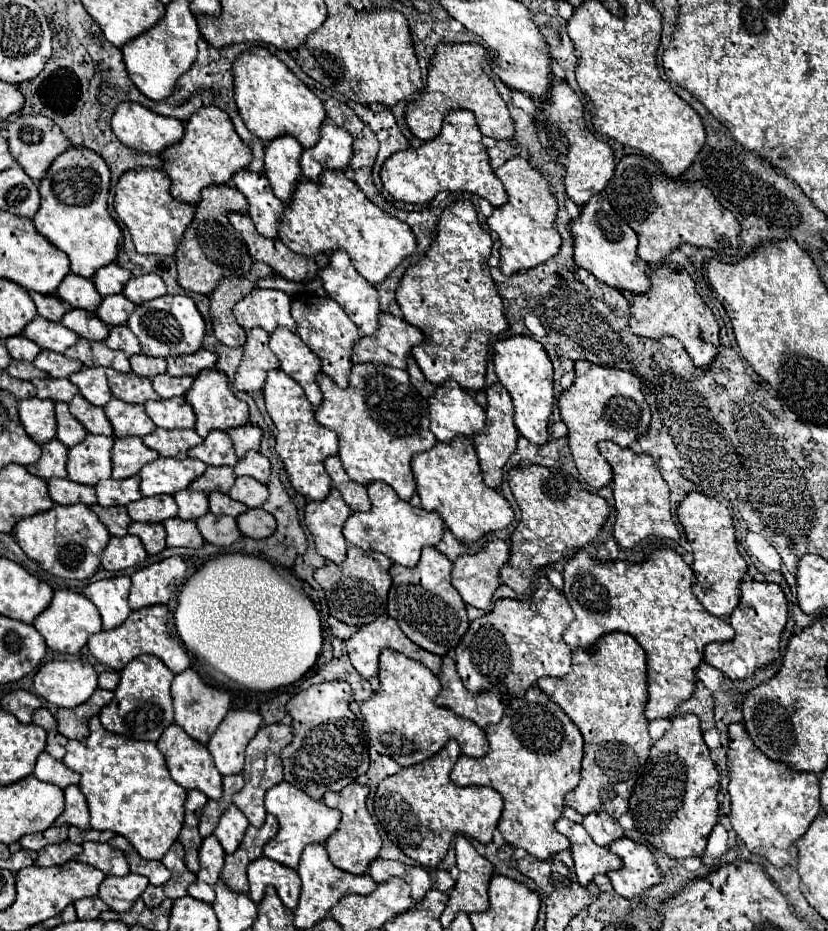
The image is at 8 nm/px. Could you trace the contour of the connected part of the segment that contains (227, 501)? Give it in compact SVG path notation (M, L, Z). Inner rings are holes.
M213 492L213 494L209 494L209 510L213 514L227 514L227 516L237 518L239 514L243 514L247 510L247 506L241 504L241 502L231 500L227 494Z

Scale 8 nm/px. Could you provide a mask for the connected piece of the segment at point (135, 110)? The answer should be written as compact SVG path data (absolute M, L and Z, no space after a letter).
M121 102L111 120L115 136L129 148L159 154L183 136L183 122L159 116L137 102Z

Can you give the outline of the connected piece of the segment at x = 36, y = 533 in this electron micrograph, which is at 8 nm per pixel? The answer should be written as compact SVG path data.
M83 504L73 506L53 506L47 512L39 512L31 518L19 520L13 528L13 536L21 550L27 554L27 558L41 564L43 570L47 570L53 576L65 578L65 580L87 580L91 578L99 568L99 556L103 548L107 546L111 534L103 524L99 524L97 516L89 512Z

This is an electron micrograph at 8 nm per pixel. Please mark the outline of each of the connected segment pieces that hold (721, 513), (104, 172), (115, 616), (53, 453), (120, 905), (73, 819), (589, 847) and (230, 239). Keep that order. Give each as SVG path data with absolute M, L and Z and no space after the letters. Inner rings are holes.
M689 492L687 498L677 508L677 518L683 524L685 536L693 548L693 594L703 604L703 608L717 616L717 618L729 618L729 614L737 608L741 600L739 582L743 580L743 574L747 572L747 564L741 558L737 544L735 544L735 528L729 510L715 502L715 498L709 498L701 492Z
M83 146L67 148L47 170L39 194L41 208L33 216L33 224L39 234L69 256L73 274L93 278L99 268L117 260L123 232L107 212L109 168L99 154Z
M115 576L93 582L83 590L83 594L97 606L103 618L103 630L113 630L121 626L131 614L131 608L127 604L129 586L129 576Z
M51 440L47 444L43 444L43 454L37 462L29 464L27 470L31 474L37 474L43 480L49 478L67 478L67 470L65 470L65 462L67 462L67 448L63 448L63 444L59 440Z
M129 872L123 878L105 876L105 880L99 886L99 898L103 898L103 902L111 910L125 912L143 894L147 884L149 884L147 878L143 878L139 874L133 874L133 872Z
M67 786L65 790L65 810L55 820L55 824L69 824L87 830L89 828L89 808L85 802L85 796L77 786Z
M561 816L555 822L555 828L565 834L571 842L571 856L575 860L575 874L581 886L587 886L597 874L607 874L613 868L621 868L621 860L619 856L615 856L609 848L597 846L589 836L587 830L577 824L567 820L565 816Z
M213 184L203 188L201 200L195 204L195 218L185 230L175 252L179 270L177 282L185 290L209 296L221 278L237 278L249 272L253 260L247 252L243 238L227 220L227 214L231 210L247 210L245 196L237 188L233 188L233 184Z

